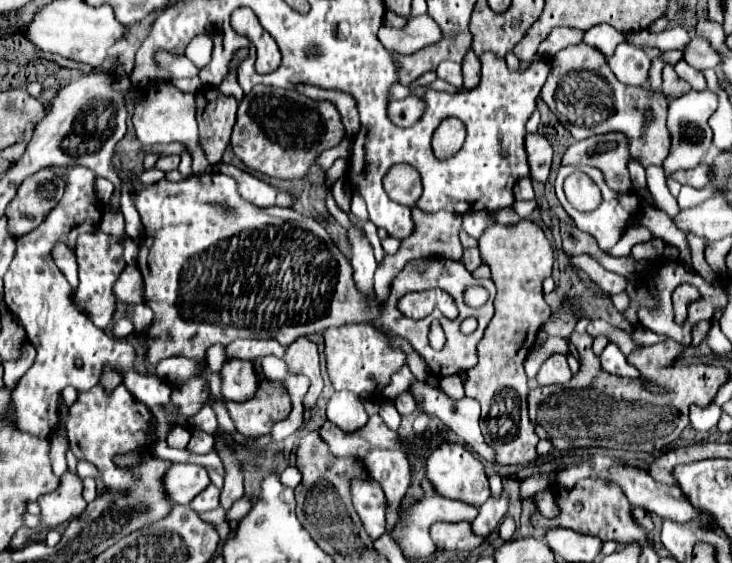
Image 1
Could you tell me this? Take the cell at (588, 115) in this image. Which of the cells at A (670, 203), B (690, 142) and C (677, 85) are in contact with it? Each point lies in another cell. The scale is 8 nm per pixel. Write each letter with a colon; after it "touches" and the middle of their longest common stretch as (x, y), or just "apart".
A: touches (654, 164)
B: touches (668, 132)
C: touches (664, 94)

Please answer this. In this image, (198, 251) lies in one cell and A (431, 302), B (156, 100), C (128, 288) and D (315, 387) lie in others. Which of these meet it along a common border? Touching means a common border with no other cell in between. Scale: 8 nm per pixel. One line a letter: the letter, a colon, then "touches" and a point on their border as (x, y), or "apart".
A: touches (450, 297)
B: touches (203, 173)
C: touches (141, 281)
D: touches (298, 337)

